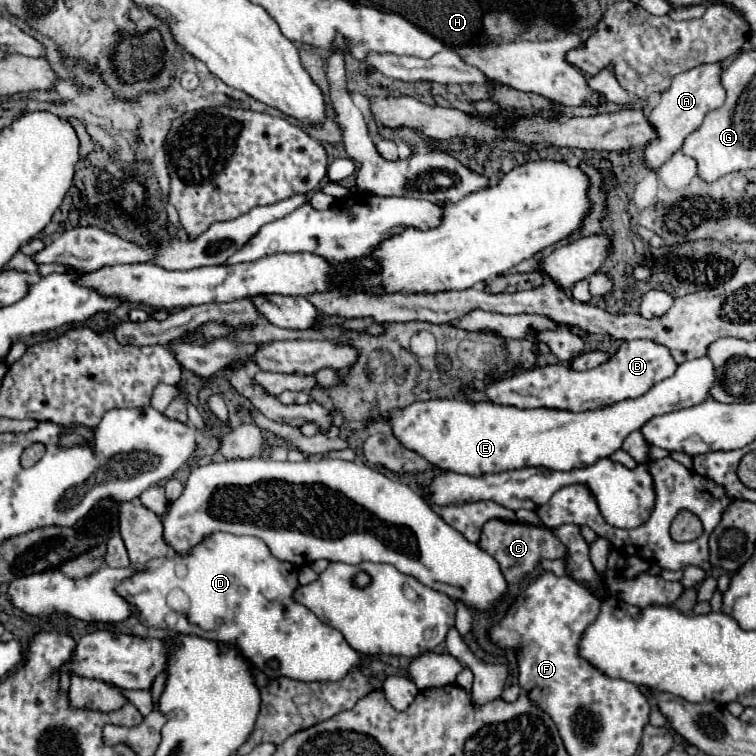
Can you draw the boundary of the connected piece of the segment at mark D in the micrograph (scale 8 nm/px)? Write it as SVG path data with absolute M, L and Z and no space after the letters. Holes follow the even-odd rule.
M212 532L210 536L202 538L200 544L190 548L186 560L182 562L186 564L184 576L176 574L176 558L158 558L136 570L132 576L124 578L114 588L114 592L134 608L134 614L146 628L168 630L168 634L180 632L188 636L202 636L206 640L232 644L244 654L244 658L250 660L254 668L264 672L268 678L286 676L302 682L336 682L354 668L370 664L368 658L362 660L362 654L348 646L336 628L326 626L306 606L300 606L292 600L292 590L298 586L298 568L290 562L280 562L274 558L260 538ZM174 588L182 588L190 598L190 610L186 614L178 614L166 604L166 596Z

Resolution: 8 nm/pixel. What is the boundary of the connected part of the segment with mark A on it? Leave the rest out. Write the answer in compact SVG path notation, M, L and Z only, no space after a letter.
M704 64L672 78L670 88L660 94L658 106L648 114L648 122L654 128L656 138L650 140L642 150L642 162L646 168L658 170L662 164L666 164L682 148L686 136L700 128L706 112L716 110L724 104L726 92L720 86L720 70L720 64Z

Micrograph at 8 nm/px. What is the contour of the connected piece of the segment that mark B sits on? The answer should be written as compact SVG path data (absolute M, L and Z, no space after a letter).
M632 340L622 342L618 352L598 368L576 372L566 366L534 366L530 370L516 372L508 378L488 384L482 394L502 406L516 406L522 410L528 408L552 408L552 410L570 410L570 412L586 412L610 406L620 400L638 398L646 394L654 384L676 372L678 364L668 354L668 350L660 344L648 340Z

